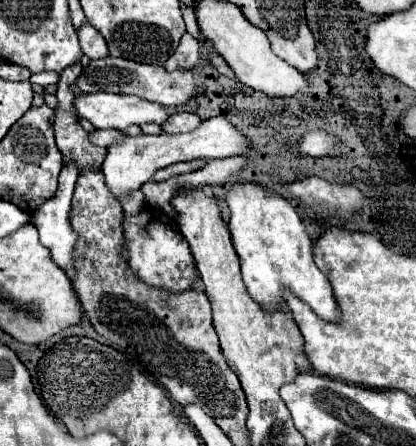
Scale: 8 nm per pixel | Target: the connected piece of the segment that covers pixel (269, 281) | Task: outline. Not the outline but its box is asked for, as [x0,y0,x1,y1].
[226,180,340,322]

